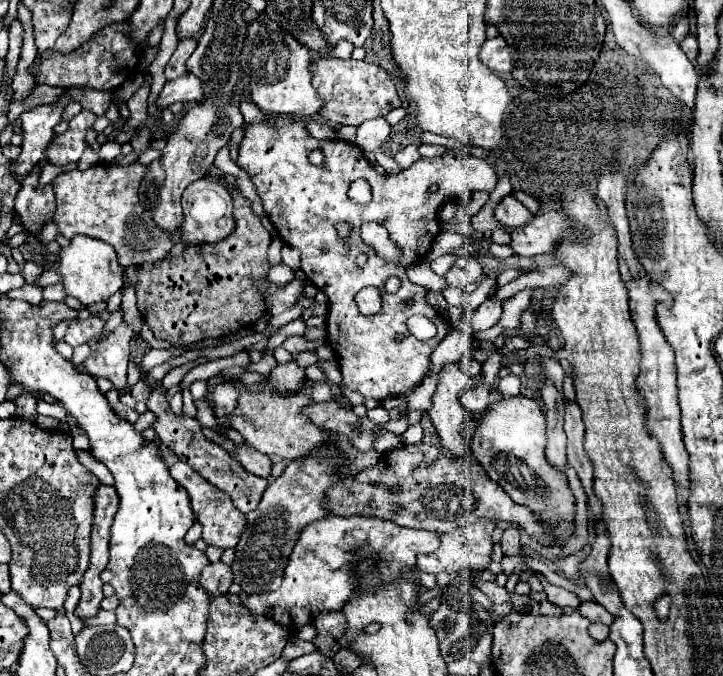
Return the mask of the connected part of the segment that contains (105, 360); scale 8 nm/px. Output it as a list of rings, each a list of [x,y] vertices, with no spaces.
[[[125,320],[97,344],[97,350],[83,362],[85,370],[97,378],[115,382],[117,388],[127,386],[127,364],[129,364],[129,340],[133,330]]]

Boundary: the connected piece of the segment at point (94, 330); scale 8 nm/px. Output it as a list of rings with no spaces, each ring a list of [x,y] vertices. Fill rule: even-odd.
[[[89,316],[85,320],[73,318],[73,320],[69,320],[69,328],[67,328],[67,334],[63,340],[71,346],[77,346],[77,344],[89,342],[91,338],[99,336],[103,330],[105,330],[105,320],[101,320],[97,316]]]

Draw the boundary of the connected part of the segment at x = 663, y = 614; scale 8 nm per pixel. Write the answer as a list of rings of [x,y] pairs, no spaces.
[[[669,594],[657,598],[655,604],[653,604],[653,608],[655,608],[655,614],[657,614],[659,622],[665,622],[667,616],[669,616]]]

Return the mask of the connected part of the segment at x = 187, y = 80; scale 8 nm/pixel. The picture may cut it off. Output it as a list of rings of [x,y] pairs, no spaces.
[[[185,72],[183,76],[167,82],[157,98],[157,104],[161,108],[167,108],[173,102],[185,102],[185,104],[199,104],[205,100],[205,92],[201,86],[201,80],[191,74]]]

